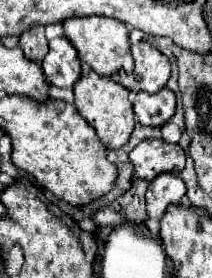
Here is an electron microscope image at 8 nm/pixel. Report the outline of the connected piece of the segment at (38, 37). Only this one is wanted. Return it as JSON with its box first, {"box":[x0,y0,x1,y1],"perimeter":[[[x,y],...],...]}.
{"box":[20,26,48,64],"perimeter":[[[36,26],[32,30],[26,30],[20,36],[20,48],[30,60],[40,64],[44,60],[44,56],[48,54],[48,40],[44,36],[44,26]]]}

